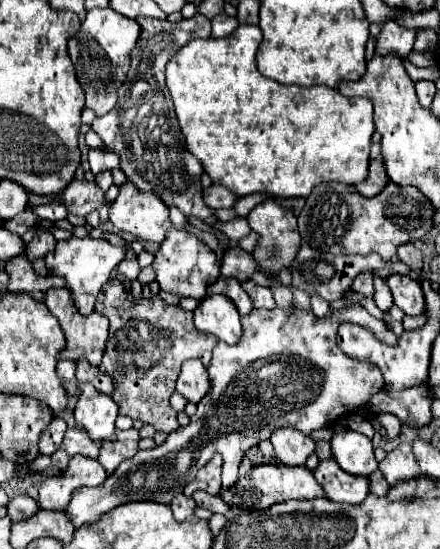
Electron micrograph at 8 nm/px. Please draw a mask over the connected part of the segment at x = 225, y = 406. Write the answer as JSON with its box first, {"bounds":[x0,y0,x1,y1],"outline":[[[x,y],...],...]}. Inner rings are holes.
{"bounds":[67,304,397,527],"outline":[[[358,304],[349,305],[349,307],[345,307],[343,311],[329,311],[329,313],[327,313],[325,317],[321,317],[321,319],[319,319],[319,317],[315,317],[315,313],[313,313],[313,311],[301,311],[301,309],[295,309],[295,307],[291,307],[291,309],[271,309],[271,311],[267,311],[267,309],[257,309],[257,311],[251,311],[247,317],[241,317],[241,323],[243,323],[243,335],[241,335],[241,341],[239,341],[237,345],[227,345],[227,343],[219,341],[219,343],[217,343],[217,347],[213,349],[213,357],[211,357],[211,363],[209,363],[209,367],[207,367],[211,383],[209,392],[204,399],[205,402],[207,402],[207,405],[203,404],[203,401],[202,403],[199,401],[199,403],[197,403],[197,411],[195,411],[195,415],[191,415],[191,423],[189,423],[187,427],[179,427],[175,433],[169,433],[163,445],[157,445],[155,449],[149,449],[149,451],[139,451],[133,459],[123,461],[123,463],[117,467],[117,471],[115,471],[115,473],[111,473],[111,475],[105,479],[105,483],[103,483],[103,485],[99,485],[99,487],[83,487],[83,489],[77,489],[77,491],[73,493],[73,499],[71,499],[69,507],[67,507],[67,511],[69,511],[69,515],[71,515],[73,525],[75,525],[75,527],[81,527],[83,523],[93,523],[93,521],[97,521],[97,517],[99,517],[101,513],[105,513],[105,511],[109,511],[109,509],[113,509],[113,507],[117,507],[117,505],[131,503],[131,501],[155,501],[155,503],[169,505],[169,503],[171,503],[171,499],[173,499],[179,491],[183,491],[187,483],[191,483],[191,481],[195,479],[197,469],[201,469],[201,467],[203,467],[203,465],[205,465],[205,463],[207,463],[207,461],[209,461],[215,453],[219,453],[219,455],[223,458],[221,476],[222,488],[229,489],[229,487],[231,487],[231,485],[235,485],[235,481],[238,480],[239,465],[241,465],[241,461],[243,461],[245,453],[247,453],[251,447],[255,447],[259,441],[261,442],[258,444],[258,447],[264,456],[268,458],[275,457],[270,440],[263,441],[263,439],[269,439],[269,437],[271,437],[271,433],[273,433],[275,429],[291,427],[291,429],[297,429],[297,431],[301,431],[301,433],[309,435],[309,433],[311,433],[311,431],[315,431],[315,429],[321,429],[321,427],[333,425],[339,417],[347,415],[349,411],[355,411],[355,409],[359,409],[361,405],[367,405],[375,393],[383,391],[383,387],[385,387],[385,383],[383,383],[383,375],[381,375],[381,371],[379,371],[375,365],[369,365],[369,363],[363,363],[363,361],[353,361],[353,359],[349,359],[349,357],[347,357],[347,355],[343,355],[343,351],[335,345],[337,327],[339,327],[339,323],[343,322],[351,322],[361,325],[365,329],[373,332],[377,339],[389,346],[397,344],[397,336],[394,332],[387,328],[387,325],[385,325],[383,320],[372,317],[365,308]]]}

